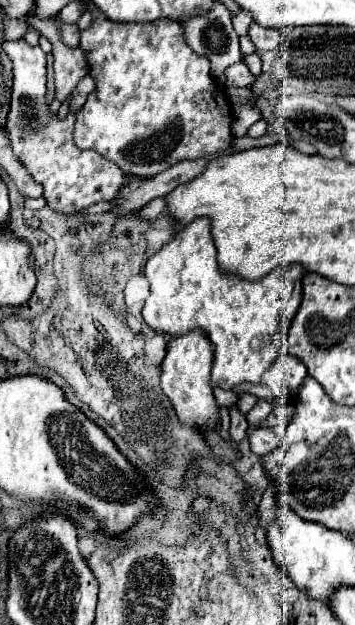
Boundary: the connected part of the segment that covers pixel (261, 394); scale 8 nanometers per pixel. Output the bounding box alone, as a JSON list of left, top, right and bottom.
[234,383,274,399]

